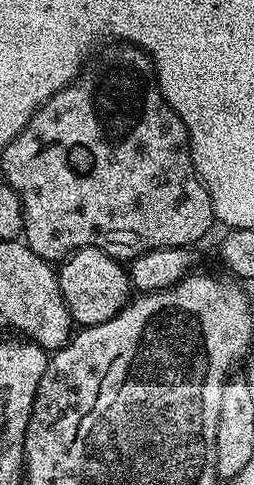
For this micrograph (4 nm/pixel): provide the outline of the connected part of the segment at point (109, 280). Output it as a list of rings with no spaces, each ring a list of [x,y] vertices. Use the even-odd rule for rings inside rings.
[[[84,247],[60,264],[56,272],[59,289],[66,301],[74,324],[94,327],[97,323],[111,321],[131,302],[129,272],[118,260],[98,247]]]

